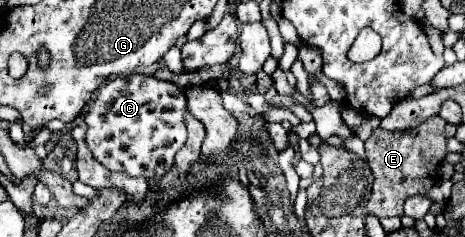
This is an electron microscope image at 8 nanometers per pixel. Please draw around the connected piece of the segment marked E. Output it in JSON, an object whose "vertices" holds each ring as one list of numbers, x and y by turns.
{"vertices":[[432,116,416,128,394,132,384,132,376,128,372,132,372,136,366,140,366,156,370,160,370,168,374,174,374,186,364,214,374,214,378,218,402,216,402,204,406,198,426,194,436,184,438,166,446,156,444,126,444,118]]}

